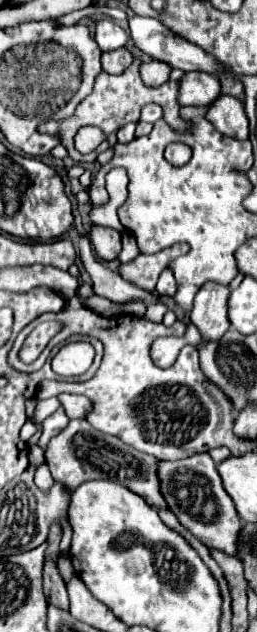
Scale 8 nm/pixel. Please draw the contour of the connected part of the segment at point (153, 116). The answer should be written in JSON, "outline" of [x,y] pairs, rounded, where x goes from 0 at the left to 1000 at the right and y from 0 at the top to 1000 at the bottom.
{"outline":[[[580,163],[580,166],[564,166],[556,176],[549,176],[549,191],[572,191],[572,195],[603,195],[603,191],[619,191],[626,185],[634,185],[634,172],[626,172],[626,166],[611,166],[611,163]]]}

